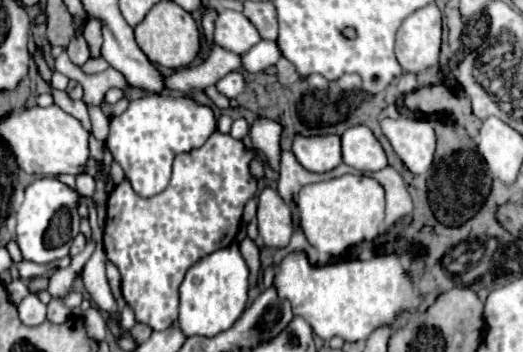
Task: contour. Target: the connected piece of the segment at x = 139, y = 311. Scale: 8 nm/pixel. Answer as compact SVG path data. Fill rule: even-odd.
M214 131L204 147L192 149L190 153L178 155L174 159L172 179L162 193L144 199L136 195L134 189L130 189L130 183L126 179L114 187L106 207L104 251L122 275L122 295L134 309L136 321L146 323L152 329L170 327L178 319L178 287L188 267L206 253L224 249L234 241L242 219L242 209L246 201L256 193L256 179L252 179L248 173L248 163L254 155L256 151L246 151L242 141Z

